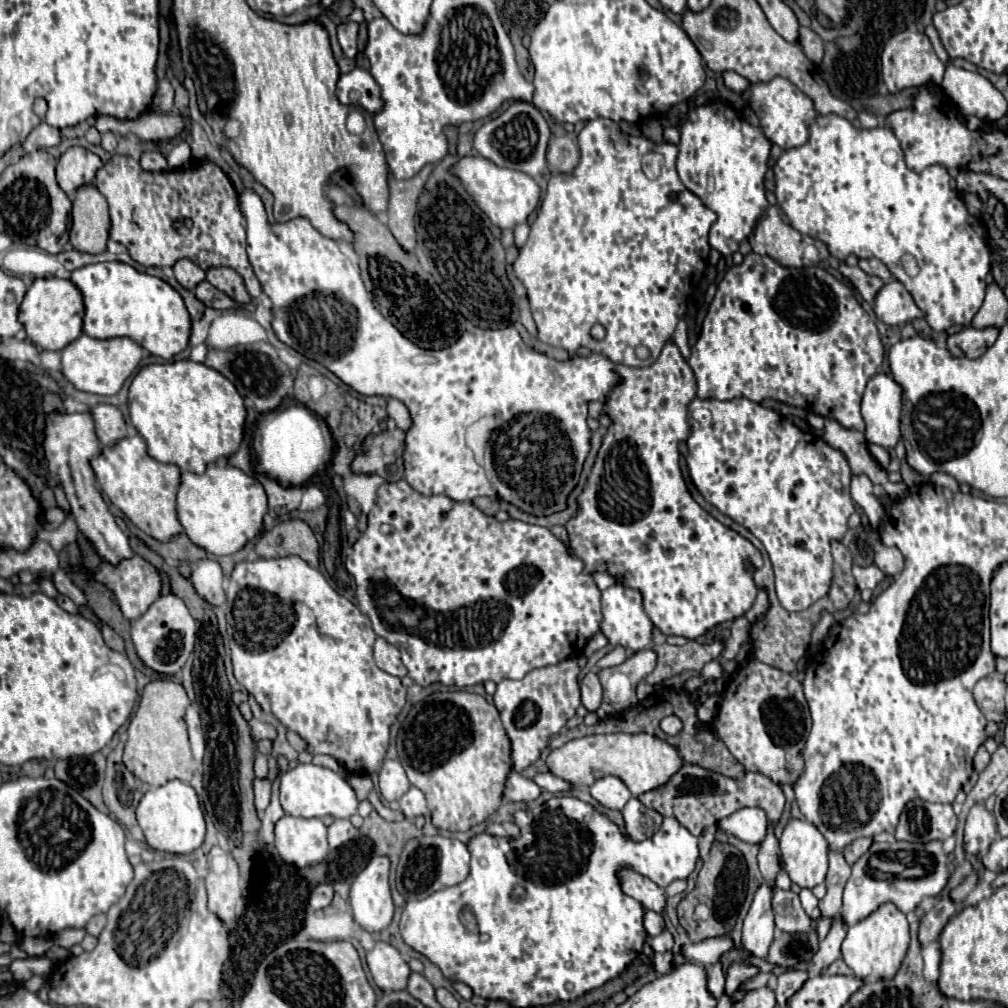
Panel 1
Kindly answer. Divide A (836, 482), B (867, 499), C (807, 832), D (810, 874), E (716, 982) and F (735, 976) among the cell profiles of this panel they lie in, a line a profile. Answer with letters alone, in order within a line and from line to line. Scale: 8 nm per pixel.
A
B
C D
E
F

